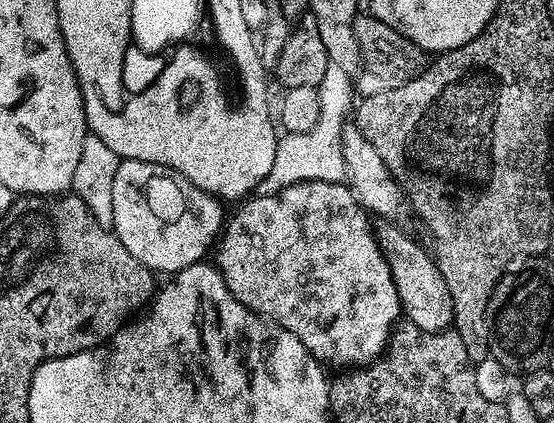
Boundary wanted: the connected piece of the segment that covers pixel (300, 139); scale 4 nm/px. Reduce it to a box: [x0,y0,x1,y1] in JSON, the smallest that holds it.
[255,63,354,196]

